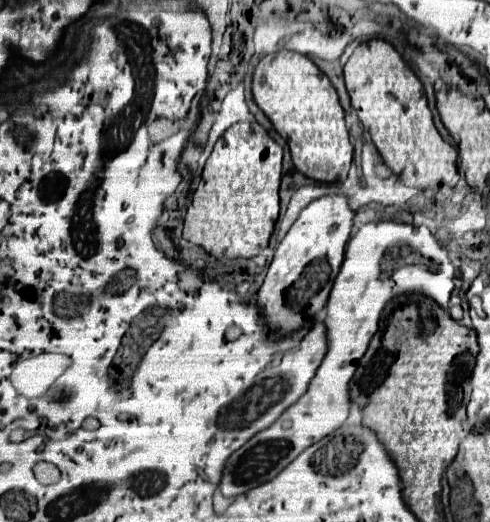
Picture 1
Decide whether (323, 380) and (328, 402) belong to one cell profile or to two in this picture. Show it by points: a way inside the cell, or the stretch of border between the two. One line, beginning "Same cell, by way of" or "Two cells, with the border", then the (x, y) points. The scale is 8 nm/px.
Same cell, by way of (326, 391)

